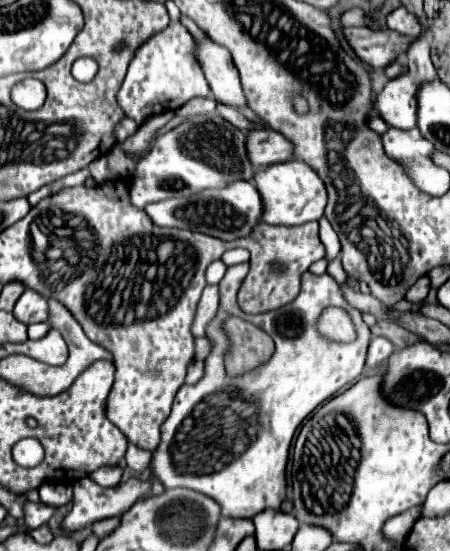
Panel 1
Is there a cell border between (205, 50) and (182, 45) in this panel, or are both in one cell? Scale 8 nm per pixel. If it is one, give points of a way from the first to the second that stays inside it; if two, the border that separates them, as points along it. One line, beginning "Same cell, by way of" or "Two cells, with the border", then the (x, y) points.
Two cells, with the border (193, 38), (195, 44), (194, 58), (198, 59), (204, 71), (204, 76), (211, 90), (211, 97)

